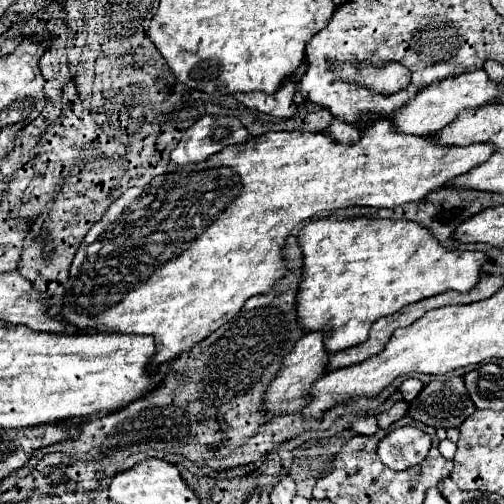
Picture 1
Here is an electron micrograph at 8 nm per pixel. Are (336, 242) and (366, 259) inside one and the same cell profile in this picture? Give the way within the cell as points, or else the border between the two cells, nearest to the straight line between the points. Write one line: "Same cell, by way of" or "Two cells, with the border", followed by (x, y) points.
Same cell, by way of (351, 251)

